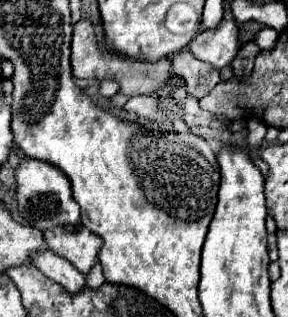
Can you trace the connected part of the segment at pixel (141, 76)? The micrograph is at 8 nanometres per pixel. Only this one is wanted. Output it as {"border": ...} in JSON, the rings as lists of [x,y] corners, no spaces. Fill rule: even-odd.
{"border":[[[80,19],[74,25],[74,37],[72,37],[72,73],[76,79],[112,79],[120,83],[120,93],[124,95],[150,95],[154,91],[160,91],[160,99],[166,99],[172,95],[172,89],[178,81],[178,77],[170,77],[170,61],[158,59],[156,63],[140,63],[136,59],[120,59],[120,55],[112,55],[108,49],[100,49],[94,27],[90,19]]]}

